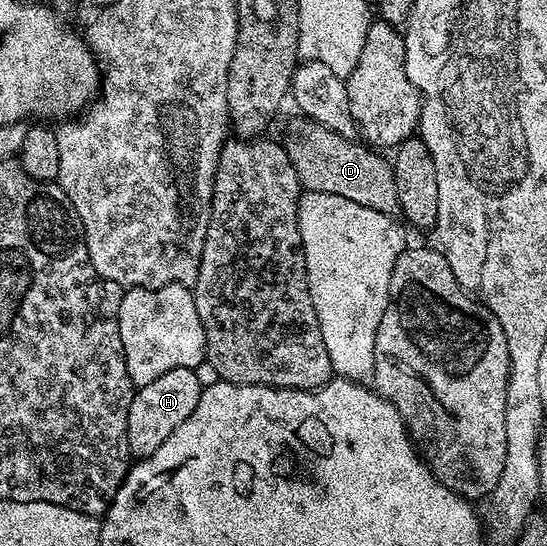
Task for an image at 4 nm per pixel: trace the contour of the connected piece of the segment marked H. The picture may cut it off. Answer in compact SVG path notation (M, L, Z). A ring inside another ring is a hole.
M178 367L174 371L166 371L166 375L158 375L154 383L146 383L133 392L128 412L128 452L133 458L154 455L154 451L170 439L173 431L194 415L202 388L200 375L197 370Z

